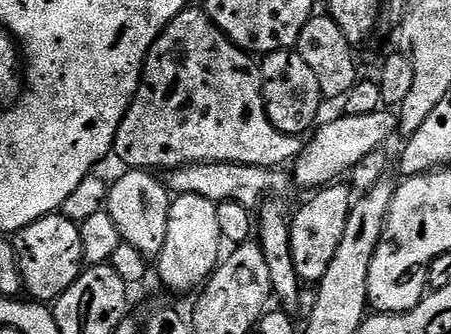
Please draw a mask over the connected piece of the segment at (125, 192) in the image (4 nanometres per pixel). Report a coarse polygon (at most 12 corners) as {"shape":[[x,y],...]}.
{"shape":[[126,169],[109,187],[121,241],[156,260],[171,191],[156,173]]}

